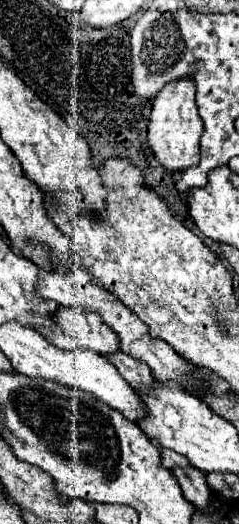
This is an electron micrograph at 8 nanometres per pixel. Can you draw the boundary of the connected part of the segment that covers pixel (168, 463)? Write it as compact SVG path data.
M156 443L156 449L160 453L160 465L164 469L172 471L174 467L192 467L192 463L184 455L176 455L176 451L172 451L172 449L166 449L166 447L162 447L158 443Z

